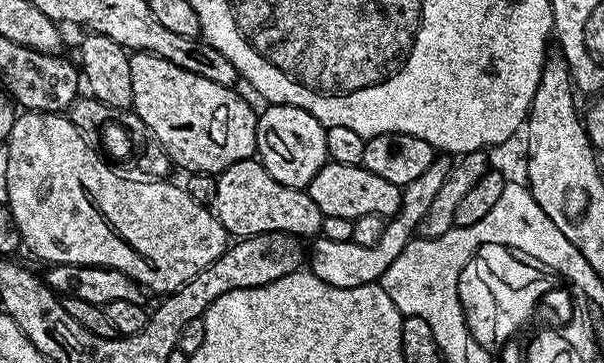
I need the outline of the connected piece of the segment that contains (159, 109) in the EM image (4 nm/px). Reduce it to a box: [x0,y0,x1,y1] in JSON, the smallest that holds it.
[129,53,258,175]

